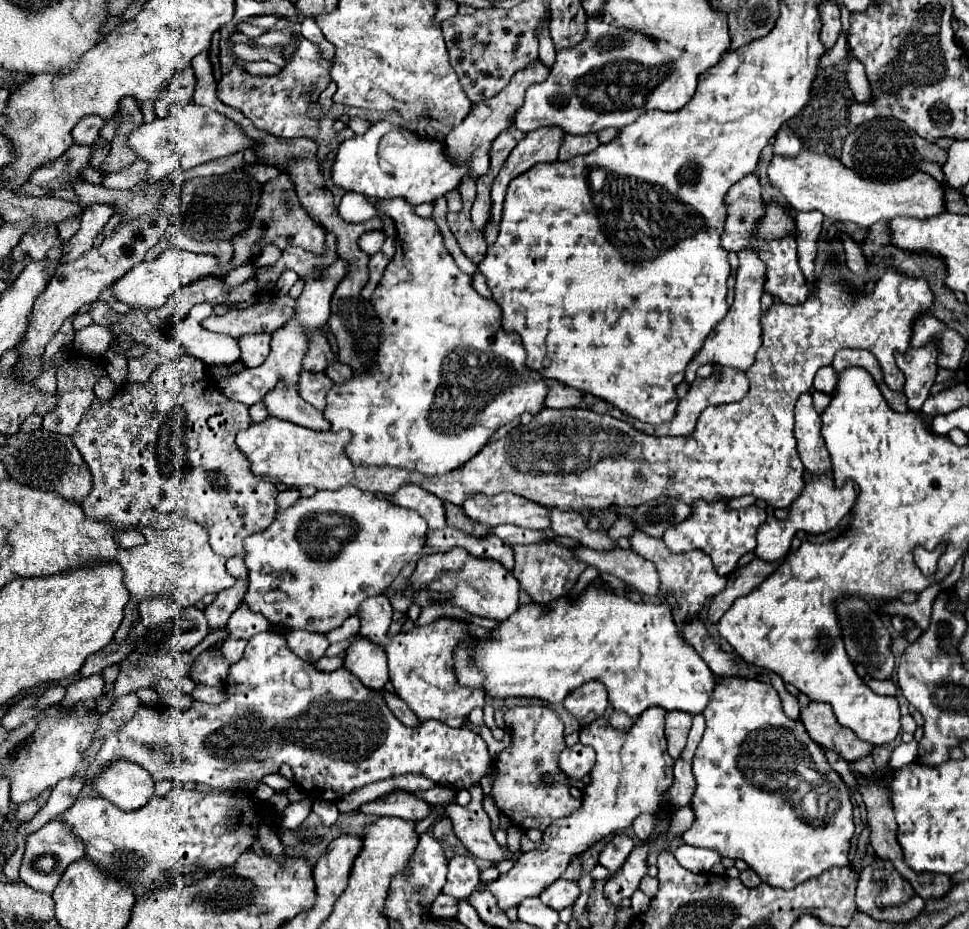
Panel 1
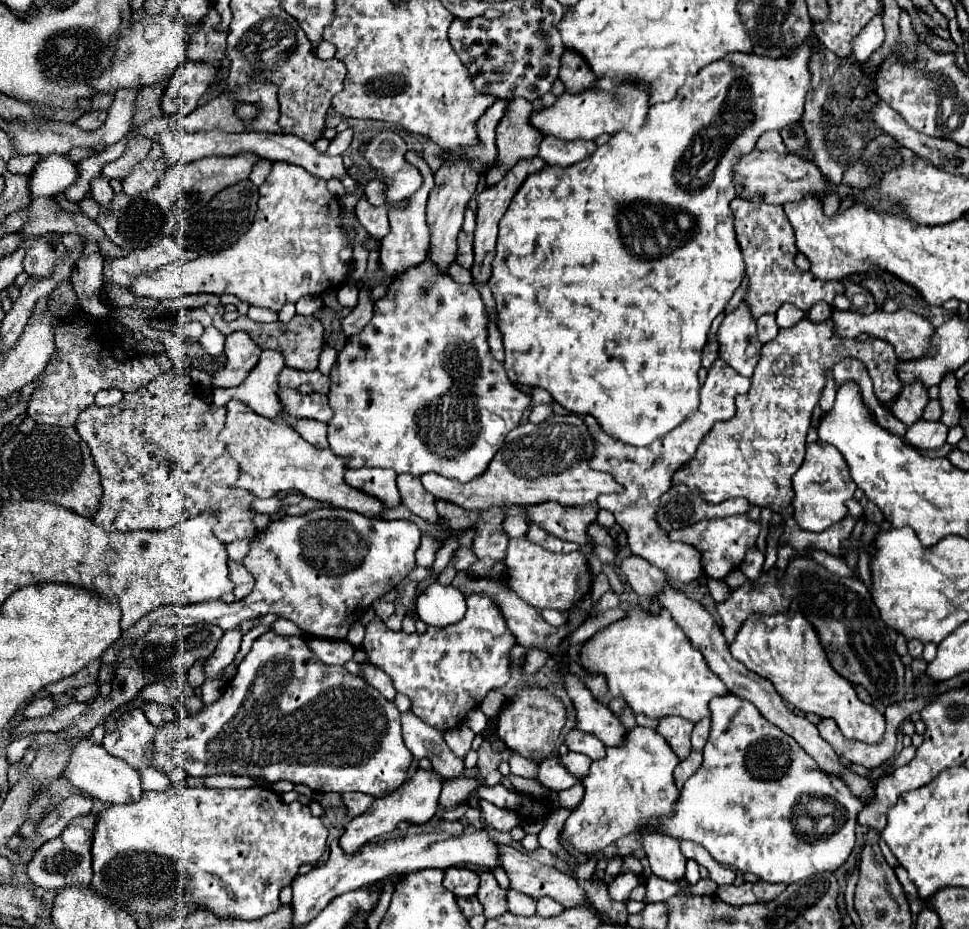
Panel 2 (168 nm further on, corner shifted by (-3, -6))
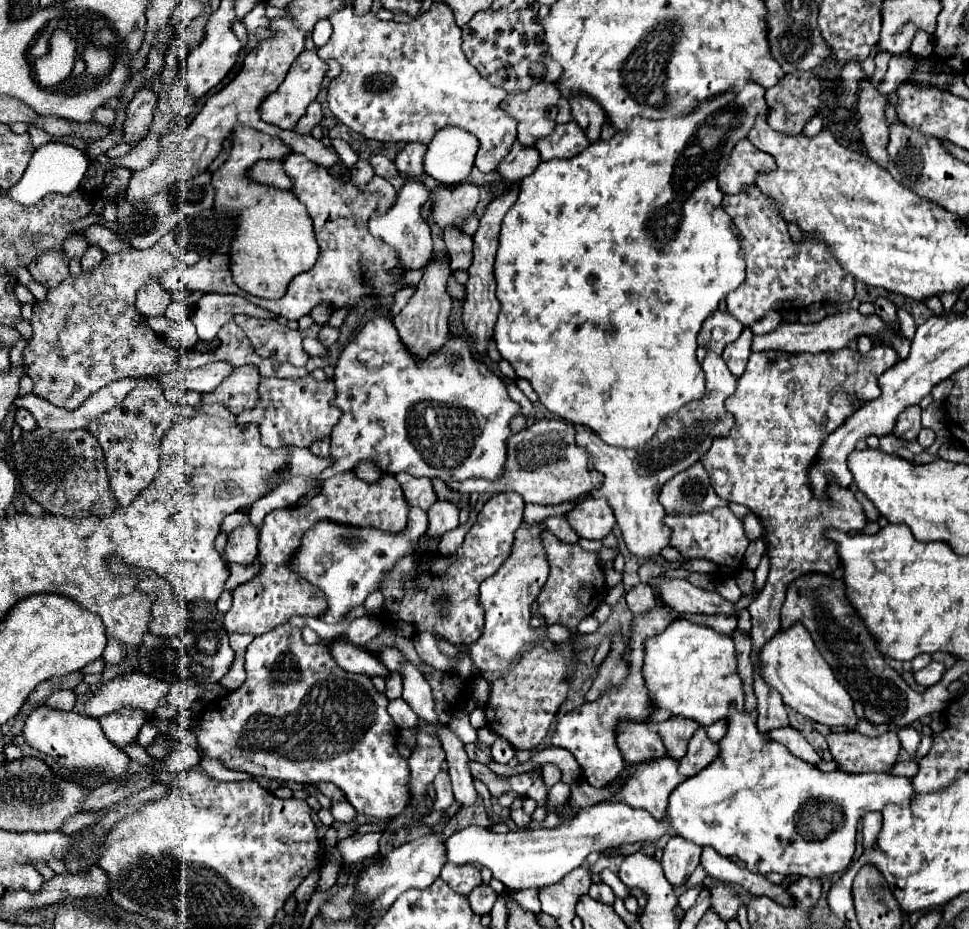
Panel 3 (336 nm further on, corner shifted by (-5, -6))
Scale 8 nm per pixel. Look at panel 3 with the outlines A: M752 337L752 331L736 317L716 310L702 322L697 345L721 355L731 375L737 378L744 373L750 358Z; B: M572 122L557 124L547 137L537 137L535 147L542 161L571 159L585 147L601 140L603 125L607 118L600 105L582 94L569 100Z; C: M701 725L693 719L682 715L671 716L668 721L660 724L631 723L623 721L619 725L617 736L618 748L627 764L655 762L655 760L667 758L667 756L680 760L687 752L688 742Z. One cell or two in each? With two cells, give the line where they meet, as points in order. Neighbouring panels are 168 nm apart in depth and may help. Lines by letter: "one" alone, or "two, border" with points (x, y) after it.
A: two, border (745, 327), (739, 334), (739, 337), (730, 342), (721, 354)
B: two, border (573, 120), (583, 132), (590, 144)
C: two, border (656, 725), (657, 732), (668, 755)

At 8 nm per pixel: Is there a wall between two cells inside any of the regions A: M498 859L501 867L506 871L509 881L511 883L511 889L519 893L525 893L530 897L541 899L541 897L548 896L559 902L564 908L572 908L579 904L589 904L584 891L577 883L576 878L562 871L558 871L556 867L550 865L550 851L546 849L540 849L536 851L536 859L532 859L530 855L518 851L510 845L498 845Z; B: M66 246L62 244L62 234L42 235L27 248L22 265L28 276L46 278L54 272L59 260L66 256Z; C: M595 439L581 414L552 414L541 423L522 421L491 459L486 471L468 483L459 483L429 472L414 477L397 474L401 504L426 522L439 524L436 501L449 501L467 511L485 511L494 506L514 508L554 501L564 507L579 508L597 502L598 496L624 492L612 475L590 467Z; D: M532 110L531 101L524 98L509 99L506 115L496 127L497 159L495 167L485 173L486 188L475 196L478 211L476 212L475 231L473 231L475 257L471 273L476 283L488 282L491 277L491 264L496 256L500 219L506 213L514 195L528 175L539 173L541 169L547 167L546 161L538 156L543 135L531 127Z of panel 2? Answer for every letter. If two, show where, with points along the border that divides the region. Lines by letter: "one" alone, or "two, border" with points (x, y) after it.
A: one
B: one
C: two, border (419, 477), (418, 480), (436, 500)
D: two, border (537, 156), (518, 160), (496, 184), (486, 188)

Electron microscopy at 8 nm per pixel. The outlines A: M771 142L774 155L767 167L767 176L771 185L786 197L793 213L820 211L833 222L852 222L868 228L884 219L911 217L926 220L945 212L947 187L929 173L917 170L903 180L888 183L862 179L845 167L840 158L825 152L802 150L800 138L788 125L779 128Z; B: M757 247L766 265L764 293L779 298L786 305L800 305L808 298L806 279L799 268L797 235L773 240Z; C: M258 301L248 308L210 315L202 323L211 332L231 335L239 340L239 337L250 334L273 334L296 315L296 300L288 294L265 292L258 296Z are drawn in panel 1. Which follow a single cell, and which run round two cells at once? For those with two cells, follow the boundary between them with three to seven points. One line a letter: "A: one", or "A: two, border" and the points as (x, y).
A: two, border (802, 150), (793, 155), (774, 154)
B: one
C: one

